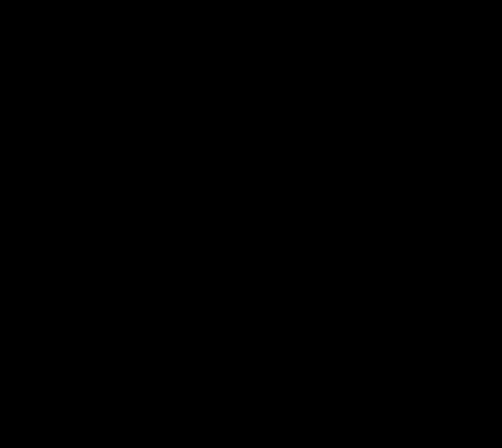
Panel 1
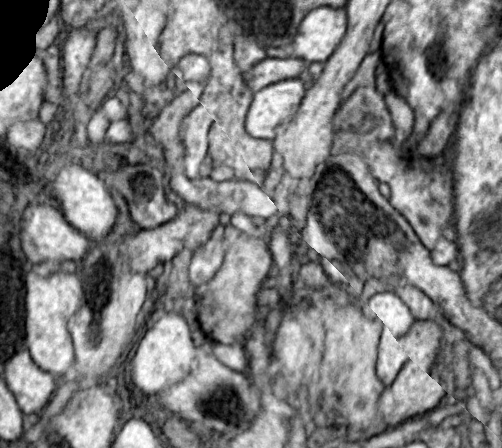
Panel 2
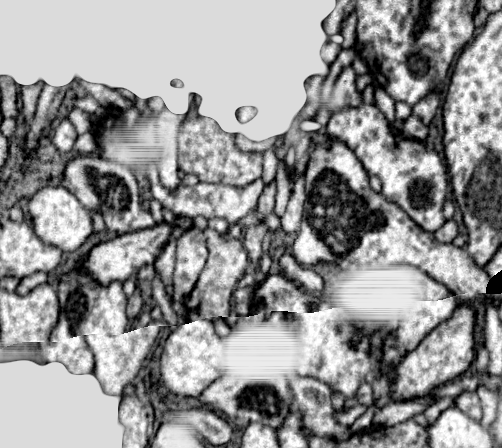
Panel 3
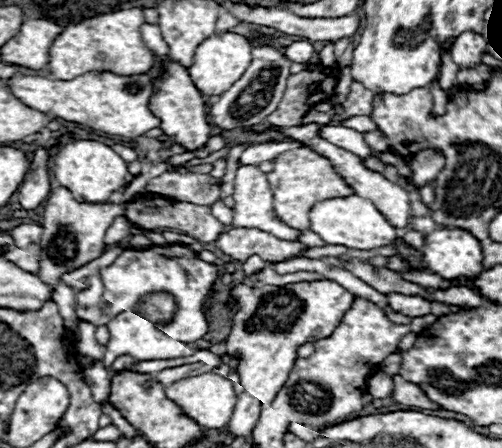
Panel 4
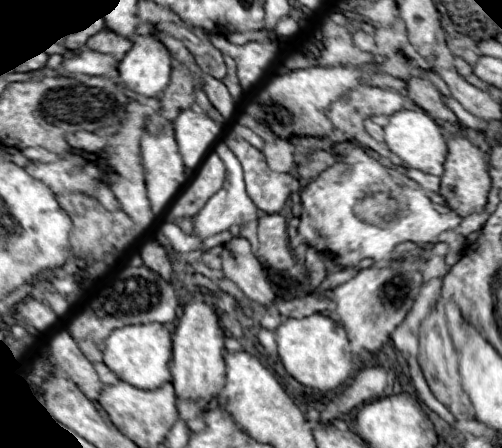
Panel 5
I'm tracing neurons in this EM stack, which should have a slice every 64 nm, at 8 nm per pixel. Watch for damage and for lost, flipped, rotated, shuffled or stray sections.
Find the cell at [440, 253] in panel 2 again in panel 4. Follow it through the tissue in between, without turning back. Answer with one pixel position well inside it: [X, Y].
[291, 444]

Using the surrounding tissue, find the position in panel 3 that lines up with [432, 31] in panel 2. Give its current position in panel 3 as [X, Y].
[405, 28]

